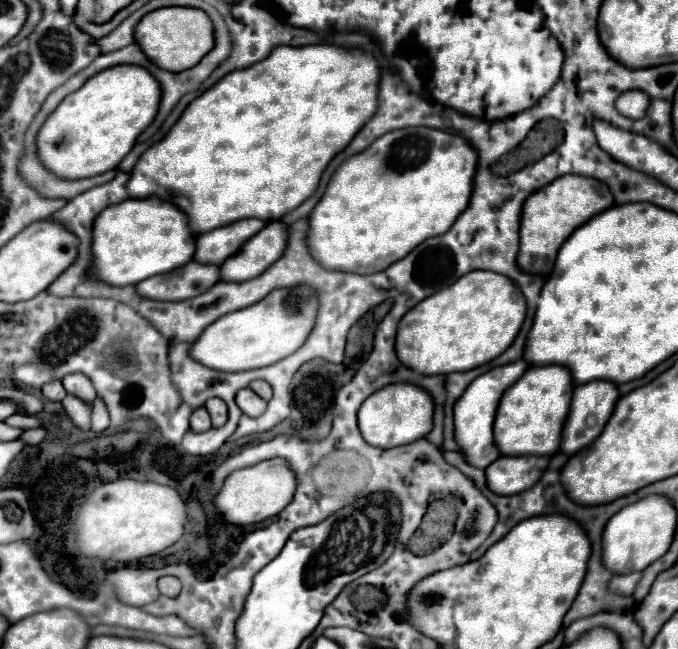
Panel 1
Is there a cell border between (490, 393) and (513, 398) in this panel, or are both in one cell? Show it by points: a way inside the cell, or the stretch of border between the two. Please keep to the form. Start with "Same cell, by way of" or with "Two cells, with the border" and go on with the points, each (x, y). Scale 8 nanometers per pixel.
Two cells, with the border (502, 455), (494, 439), (496, 413), (503, 394), (531, 366)

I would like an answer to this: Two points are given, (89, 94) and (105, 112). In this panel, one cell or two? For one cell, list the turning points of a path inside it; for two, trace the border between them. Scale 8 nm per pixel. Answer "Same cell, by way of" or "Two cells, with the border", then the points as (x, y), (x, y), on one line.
Same cell, by way of (95, 100)

